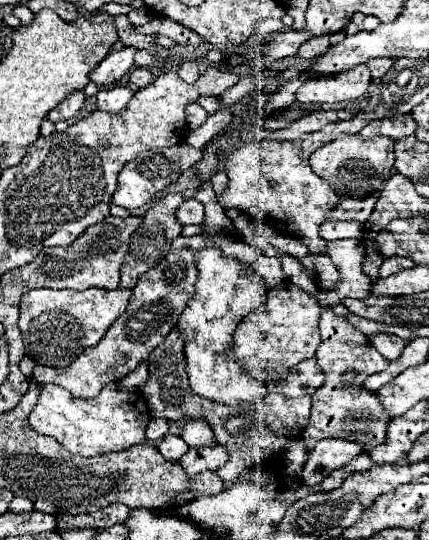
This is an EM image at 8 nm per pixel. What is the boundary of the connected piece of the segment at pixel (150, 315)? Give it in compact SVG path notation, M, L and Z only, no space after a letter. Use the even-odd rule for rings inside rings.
M218 234L216 238L210 236L178 236L174 238L168 258L142 274L138 278L138 284L134 286L134 294L128 302L128 308L116 318L116 322L106 330L104 338L92 346L86 348L70 366L34 366L34 378L40 382L58 384L76 398L94 398L102 390L102 386L116 382L118 378L126 376L130 370L134 370L142 360L148 358L148 354L164 342L168 332L178 324L178 318L182 310L186 308L186 302L194 298L194 282L198 278L196 270L196 254L204 248L220 248L222 254L228 258L234 258L242 262L244 266L252 266L254 260L260 256L248 242L244 240L232 240L232 234Z

